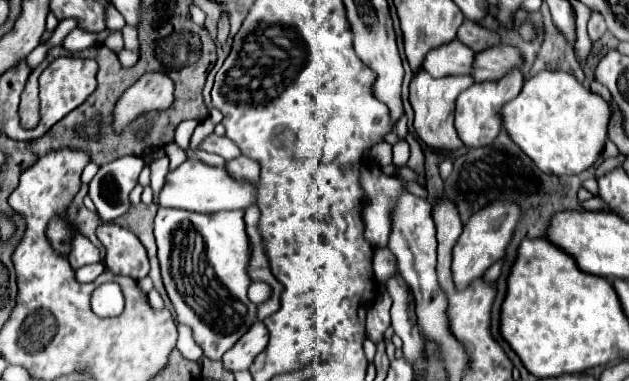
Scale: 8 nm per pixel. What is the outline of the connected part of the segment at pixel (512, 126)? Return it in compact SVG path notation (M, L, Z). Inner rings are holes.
M543 70L529 78L521 94L501 108L501 128L547 174L581 174L601 158L607 140L609 106L567 72Z

